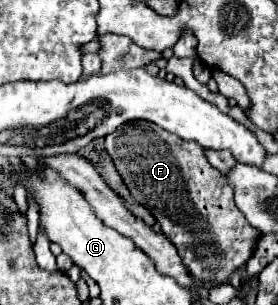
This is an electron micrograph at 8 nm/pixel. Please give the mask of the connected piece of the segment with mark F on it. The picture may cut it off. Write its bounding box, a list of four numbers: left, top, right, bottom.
[104,120,260,284]

